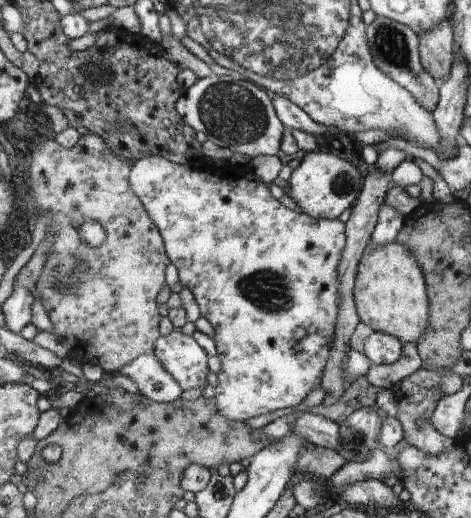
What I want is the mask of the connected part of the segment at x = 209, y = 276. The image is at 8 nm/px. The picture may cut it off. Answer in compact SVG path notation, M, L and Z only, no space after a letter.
M157 155L143 157L133 162L130 183L164 236L169 258L177 270L178 281L183 287L193 292L195 301L199 304L201 316L215 330L214 341L217 346L217 355L221 360L221 370L217 375L218 384L215 388L216 407L220 416L229 421L241 422L265 412L286 413L287 410L294 410L300 406L307 398L307 394L317 384L321 385L324 370L333 355L334 334L342 301L339 275L341 259L347 246L346 222L341 222L339 219L316 219L305 212L299 213L287 208L271 194L267 183L256 174L254 169L241 174L239 172L235 174L230 168L217 165L195 169L192 163L181 164L169 160L168 157Z

